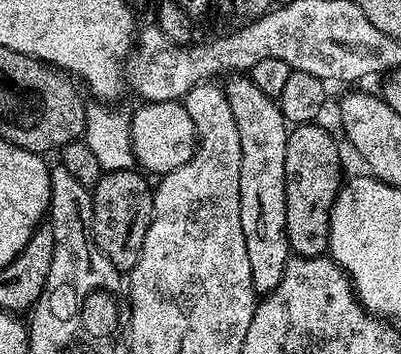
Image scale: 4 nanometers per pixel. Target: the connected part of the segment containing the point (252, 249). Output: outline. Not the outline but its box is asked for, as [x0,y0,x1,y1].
[223,73,290,297]

